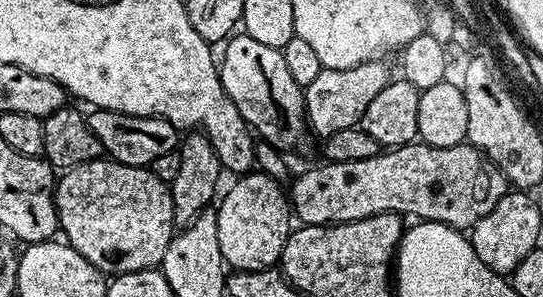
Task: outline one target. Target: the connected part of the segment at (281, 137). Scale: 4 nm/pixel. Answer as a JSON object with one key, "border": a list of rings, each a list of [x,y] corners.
{"border":[[[236,33],[223,44],[224,60],[218,63],[224,93],[234,101],[238,113],[263,142],[277,148],[281,153],[288,150],[306,135],[304,114],[304,88],[294,81],[290,65],[286,65],[284,51],[278,47],[261,45],[254,37]]]}

